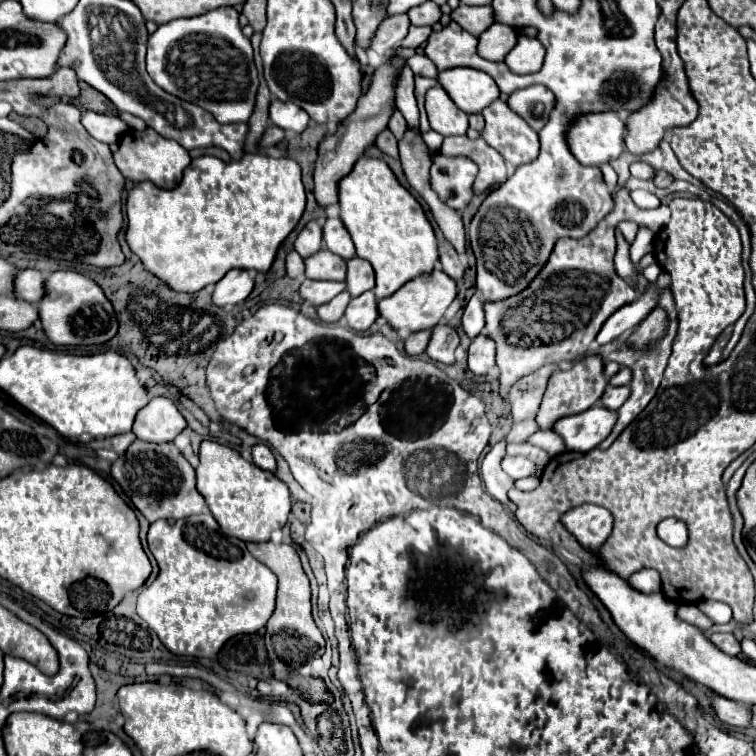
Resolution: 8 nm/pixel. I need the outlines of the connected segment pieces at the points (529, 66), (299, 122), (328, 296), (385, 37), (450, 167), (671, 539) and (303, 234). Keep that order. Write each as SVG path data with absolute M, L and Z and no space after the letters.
M520 35L516 48L504 61L512 72L519 75L538 72L544 62L544 46L536 37Z
M272 98L272 102L270 102L268 116L270 116L272 124L280 126L282 130L290 130L290 132L302 132L310 120L310 116L296 104L280 102L276 98Z
M304 280L300 286L302 300L310 302L312 306L322 306L324 302L330 302L336 294L340 294L346 288L344 282L318 282L318 280Z
M406 14L386 18L380 24L380 28L376 30L376 36L372 38L370 50L386 56L392 48L396 48L404 40L404 36L408 34L408 26L410 26L410 20Z
M436 152L430 168L430 186L444 204L462 214L474 196L472 184L476 172L476 164L466 156L444 156Z
M668 518L668 520L662 520L658 524L658 536L670 544L670 546L682 546L686 544L688 540L688 532L686 532L686 526L676 520L676 518Z
M308 222L298 234L298 238L294 242L294 250L302 258L308 258L314 252L318 252L320 248L322 248L322 228L316 222Z

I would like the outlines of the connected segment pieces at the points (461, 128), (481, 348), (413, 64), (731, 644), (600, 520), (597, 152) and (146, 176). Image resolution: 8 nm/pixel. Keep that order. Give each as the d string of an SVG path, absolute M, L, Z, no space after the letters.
M440 84L426 92L426 112L432 130L442 136L458 136L468 130L468 114L456 108Z
M484 332L478 334L476 338L472 338L470 350L468 350L468 368L474 374L482 374L486 376L492 368L494 368L494 340L488 338Z
M416 52L412 58L408 58L408 66L412 68L412 72L414 72L416 76L438 78L438 68L434 66L434 62L432 62L424 52Z
M712 634L710 642L714 642L716 648L724 650L724 654L728 654L728 656L740 654L740 642L734 638L734 634Z
M582 504L572 512L566 512L562 524L584 548L596 550L612 532L612 514L602 506Z
M616 112L584 114L570 126L568 146L582 166L600 166L604 162L618 158L624 152L624 132L626 132L626 124L618 118Z
M146 128L142 132L130 130L122 138L118 150L114 152L114 162L126 180L132 180L132 182L150 180L156 186L170 190L174 186L178 186L178 182L182 180L182 174L184 174L186 166L190 164L190 156L188 156L188 150L184 150L180 144L176 144L176 140L168 140L168 138L160 136L156 130Z

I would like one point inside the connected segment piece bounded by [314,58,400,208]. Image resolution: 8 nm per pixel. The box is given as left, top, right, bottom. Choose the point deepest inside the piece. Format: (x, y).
(337, 154)

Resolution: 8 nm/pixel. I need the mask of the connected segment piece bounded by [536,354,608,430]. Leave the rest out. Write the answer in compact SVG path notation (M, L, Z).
M586 354L582 358L576 358L576 362L572 362L572 368L562 372L554 372L548 380L540 410L536 414L536 422L542 430L552 428L552 424L560 418L560 416L570 416L570 414L578 414L588 410L604 392L606 388L606 378L602 374L602 356L600 354Z

